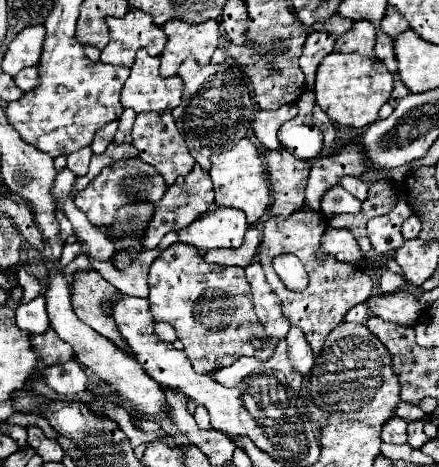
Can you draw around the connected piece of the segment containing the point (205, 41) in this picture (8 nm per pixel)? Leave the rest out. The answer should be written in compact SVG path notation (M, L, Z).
M168 21L162 31L168 39L162 55L160 55L160 75L172 77L180 63L186 57L194 57L198 65L210 63L210 57L220 41L220 29L218 21L206 21L202 25L188 25L184 21Z

